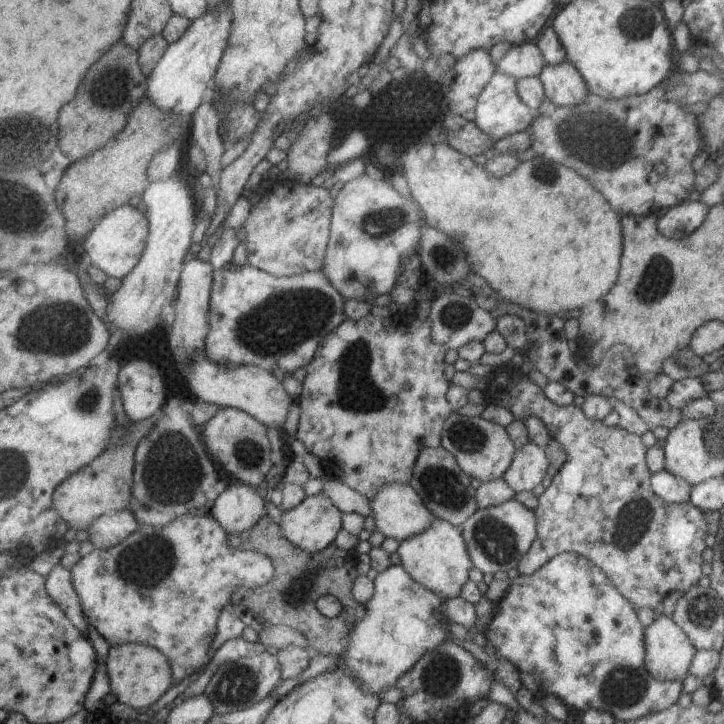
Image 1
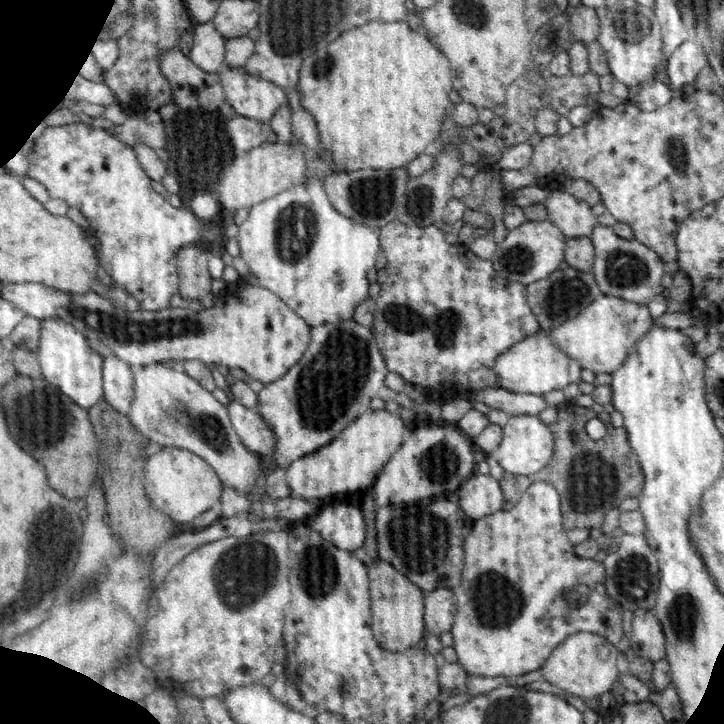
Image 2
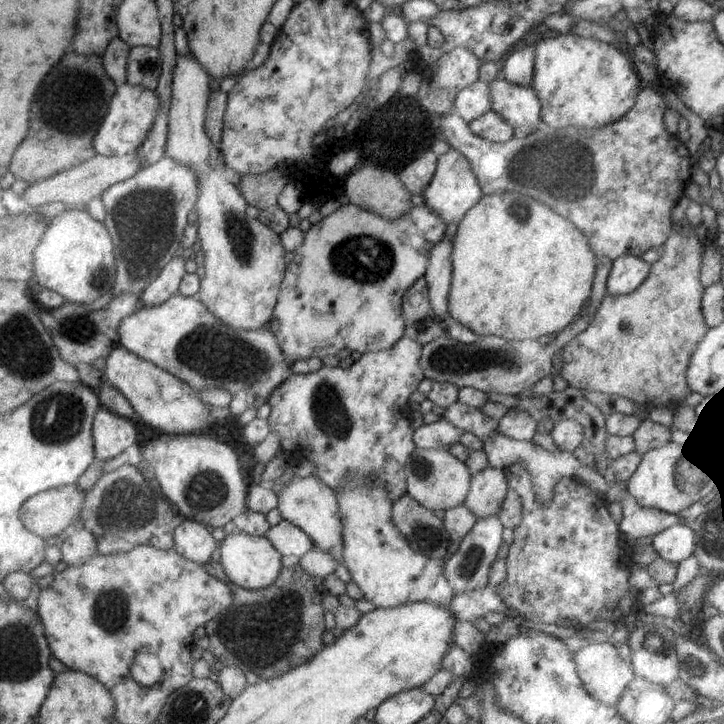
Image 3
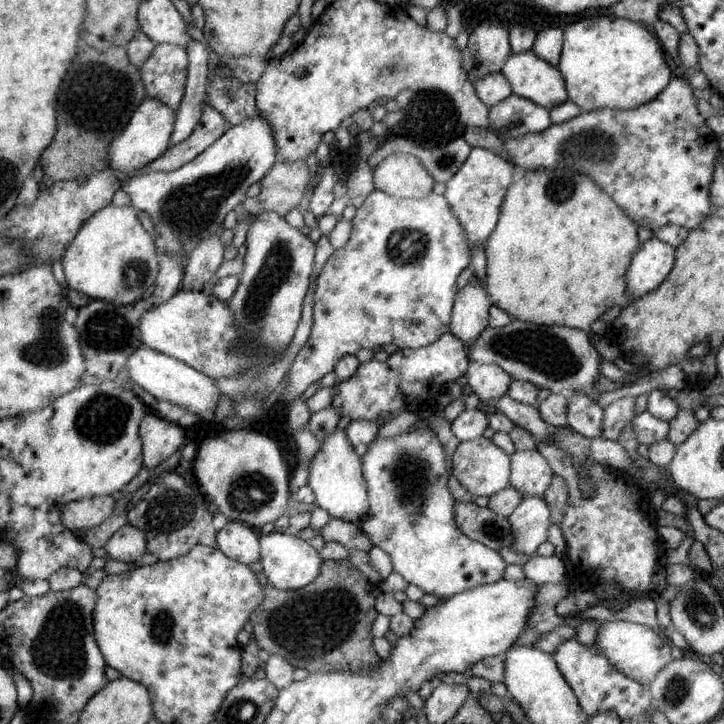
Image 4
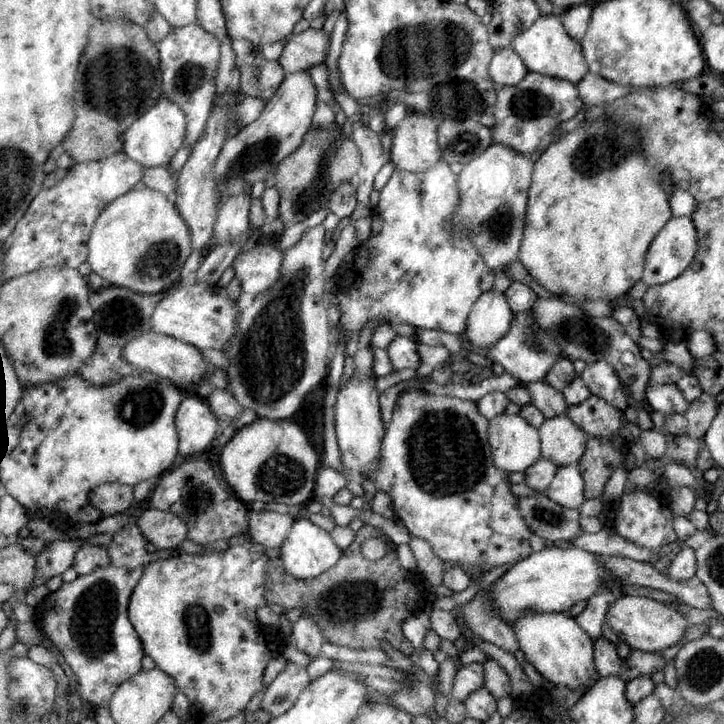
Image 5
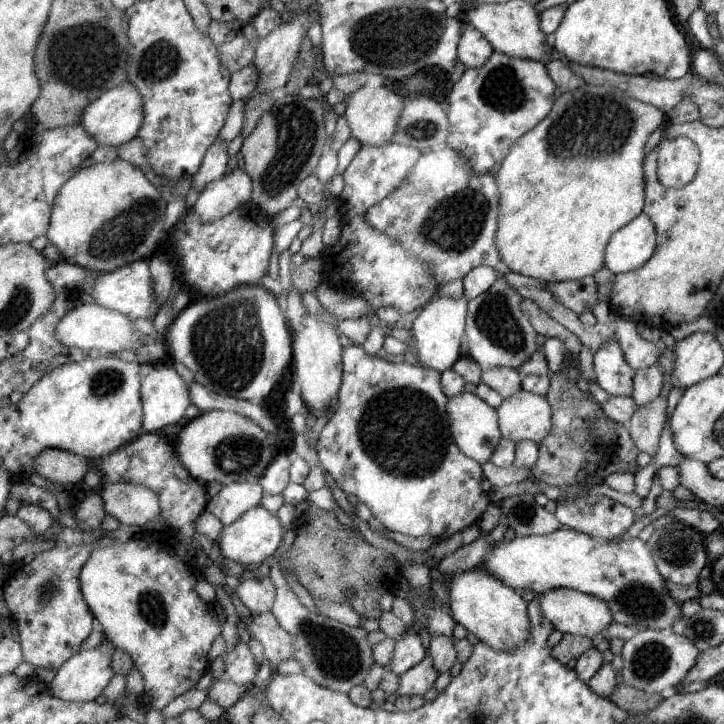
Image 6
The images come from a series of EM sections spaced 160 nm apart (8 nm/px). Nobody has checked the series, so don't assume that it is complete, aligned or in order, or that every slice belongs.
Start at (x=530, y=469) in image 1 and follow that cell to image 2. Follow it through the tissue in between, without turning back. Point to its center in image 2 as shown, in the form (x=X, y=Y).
(x=575, y=218)

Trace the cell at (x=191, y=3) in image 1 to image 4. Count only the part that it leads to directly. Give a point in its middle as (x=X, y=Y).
(x=159, y=19)

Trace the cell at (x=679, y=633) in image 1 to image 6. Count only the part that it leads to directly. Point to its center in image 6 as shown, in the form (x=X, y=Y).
(x=571, y=613)

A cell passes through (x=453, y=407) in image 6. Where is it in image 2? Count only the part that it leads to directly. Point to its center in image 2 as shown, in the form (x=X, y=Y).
(x=532, y=251)

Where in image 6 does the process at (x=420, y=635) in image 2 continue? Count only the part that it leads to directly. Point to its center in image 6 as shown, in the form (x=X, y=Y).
(x=62, y=468)

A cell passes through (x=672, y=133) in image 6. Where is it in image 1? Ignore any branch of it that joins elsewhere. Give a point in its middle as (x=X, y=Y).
(x=667, y=288)

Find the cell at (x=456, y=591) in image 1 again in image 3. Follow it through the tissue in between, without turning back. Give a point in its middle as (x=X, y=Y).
(x=389, y=573)

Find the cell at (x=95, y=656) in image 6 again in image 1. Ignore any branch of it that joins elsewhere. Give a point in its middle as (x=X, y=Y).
(x=139, y=675)

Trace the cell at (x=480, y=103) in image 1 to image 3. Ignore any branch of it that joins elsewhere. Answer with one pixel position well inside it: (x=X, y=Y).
(x=454, y=190)

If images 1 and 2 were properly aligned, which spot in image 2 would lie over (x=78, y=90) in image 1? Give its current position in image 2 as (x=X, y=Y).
(x=37, y=449)

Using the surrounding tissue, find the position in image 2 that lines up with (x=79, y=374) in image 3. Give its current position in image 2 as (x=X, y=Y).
(x=279, y=531)

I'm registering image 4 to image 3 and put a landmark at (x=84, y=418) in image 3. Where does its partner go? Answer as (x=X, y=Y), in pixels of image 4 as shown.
(x=128, y=422)

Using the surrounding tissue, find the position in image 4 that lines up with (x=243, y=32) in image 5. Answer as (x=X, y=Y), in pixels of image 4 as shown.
(x=220, y=45)

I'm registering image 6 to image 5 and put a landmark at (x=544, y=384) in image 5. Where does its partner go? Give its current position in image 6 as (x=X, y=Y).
(x=506, y=370)

